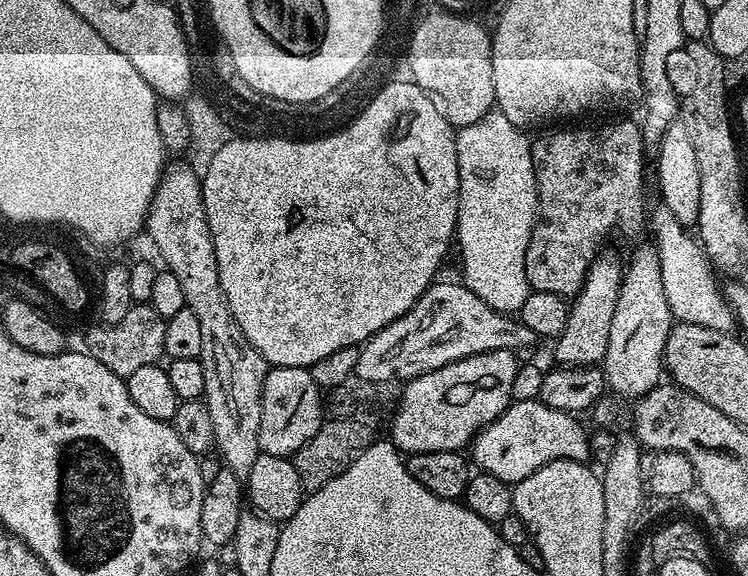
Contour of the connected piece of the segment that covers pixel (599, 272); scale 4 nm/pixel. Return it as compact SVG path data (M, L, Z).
M608 251L597 252L592 265L588 267L580 291L571 301L564 334L555 341L557 365L569 368L591 368L603 361L606 346L610 346L610 325L614 318L614 309L618 306L618 294L626 264L623 259L620 261L618 253Z

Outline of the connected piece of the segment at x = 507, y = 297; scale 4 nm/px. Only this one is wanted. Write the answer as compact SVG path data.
M488 110L478 122L456 134L460 201L455 243L460 244L462 283L495 312L519 313L529 294L526 246L538 215L536 171L525 129L516 128L499 110Z

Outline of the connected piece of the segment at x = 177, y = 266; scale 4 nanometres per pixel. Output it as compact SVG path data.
M169 163L160 174L160 181L156 187L156 199L148 211L146 233L152 239L154 247L160 251L164 259L163 267L178 278L182 285L182 294L186 294L185 308L194 310L202 330L202 350L200 361L202 370L206 370L206 386L204 387L203 401L208 405L210 418L214 422L214 438L216 448L224 461L223 467L229 468L242 482L247 481L250 470L254 470L254 462L262 455L258 442L260 429L260 415L262 414L262 386L269 370L269 365L260 357L258 350L250 346L246 334L234 322L234 314L230 314L230 306L226 302L226 294L222 294L222 286L218 278L218 262L214 258L214 242L210 238L210 226L206 222L204 209L204 193L202 180L188 164Z

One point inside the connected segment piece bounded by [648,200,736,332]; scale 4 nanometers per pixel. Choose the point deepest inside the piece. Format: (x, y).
(687, 274)

